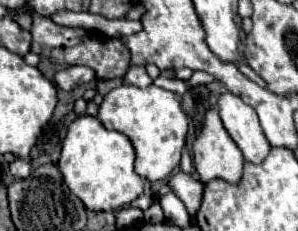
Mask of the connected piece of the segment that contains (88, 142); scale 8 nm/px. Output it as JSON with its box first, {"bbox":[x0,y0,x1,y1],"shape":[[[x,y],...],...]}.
{"bbox":[57,114,143,212],"shape":[[[83,114],[69,124],[57,164],[63,180],[87,210],[109,212],[127,206],[131,200],[143,194],[143,180],[135,174],[133,162],[135,148],[125,134],[107,130],[97,116]]]}

